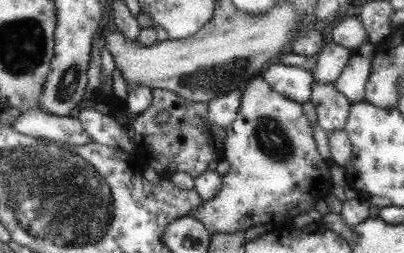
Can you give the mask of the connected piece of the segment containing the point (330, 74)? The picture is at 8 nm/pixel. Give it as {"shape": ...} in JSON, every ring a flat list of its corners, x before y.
{"shape":[[331,42,325,45,320,52,317,65,313,67,313,72,311,72,314,82,334,83,341,75,341,71,347,68,347,63,353,55,352,49]]}

